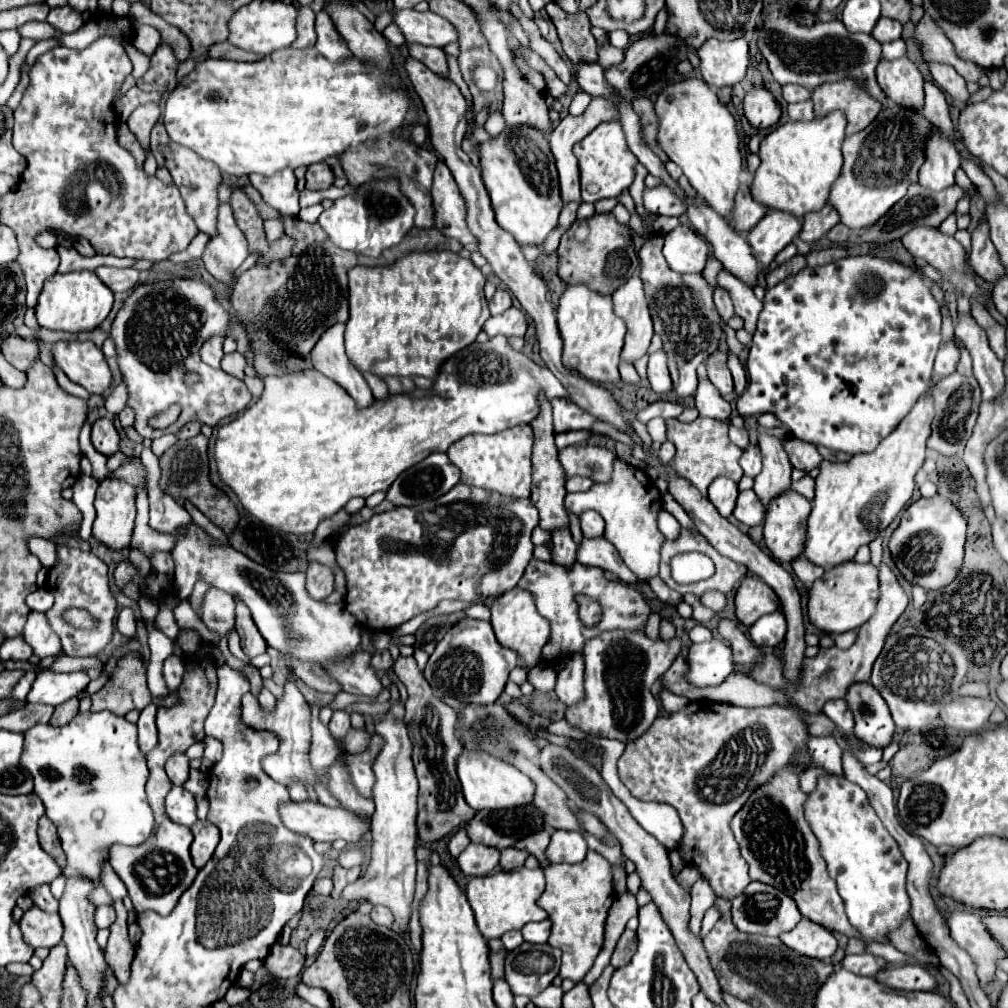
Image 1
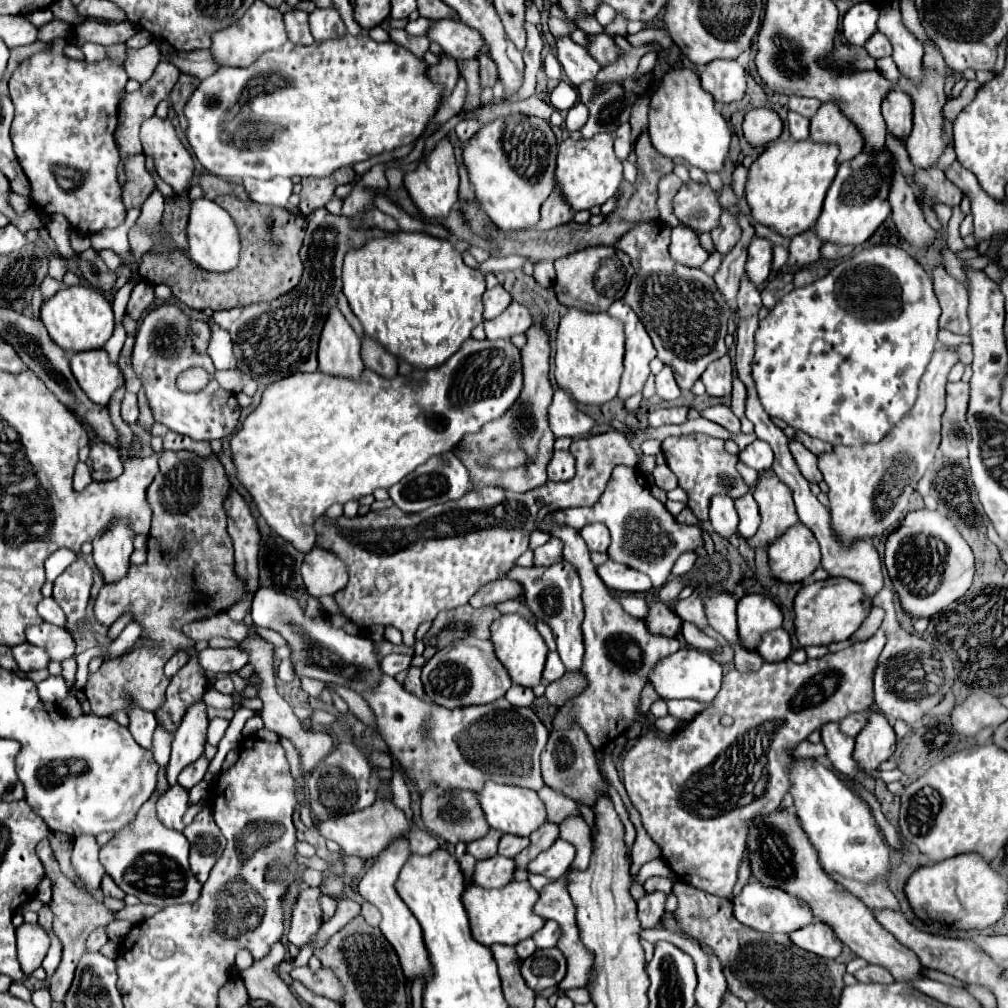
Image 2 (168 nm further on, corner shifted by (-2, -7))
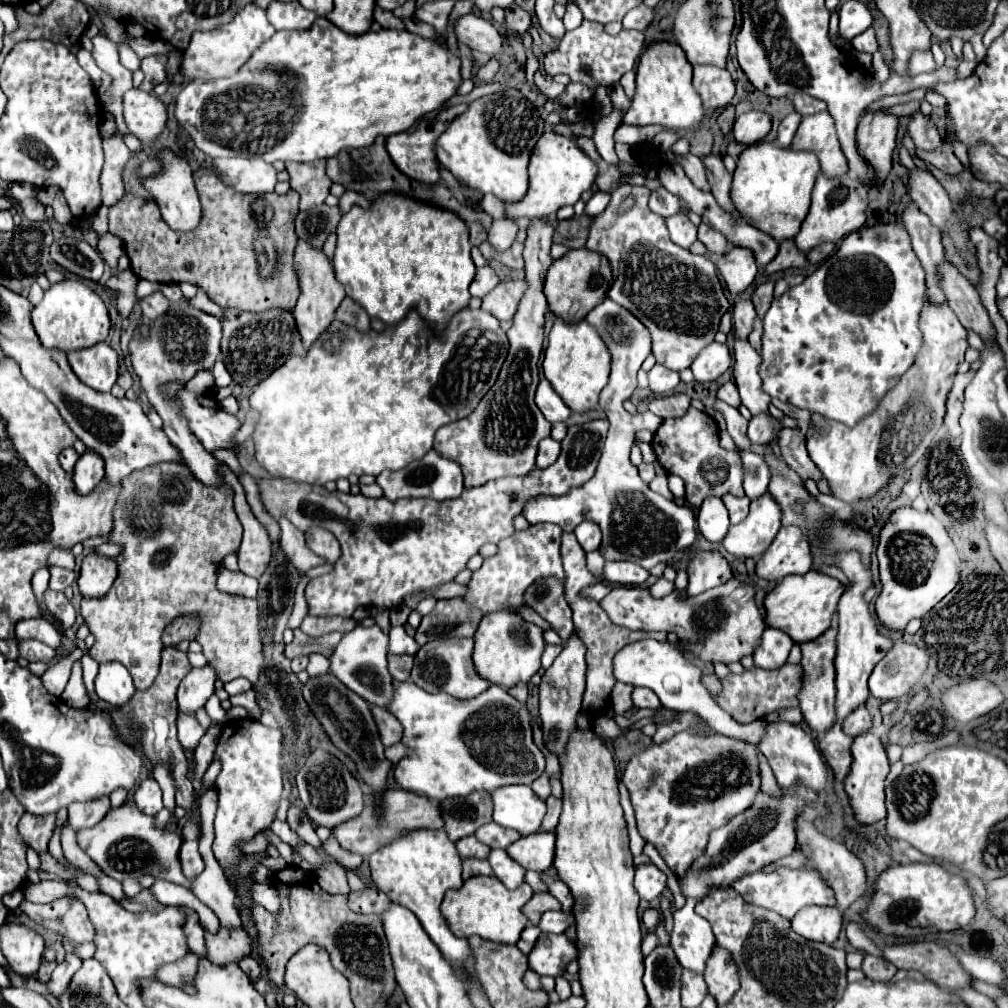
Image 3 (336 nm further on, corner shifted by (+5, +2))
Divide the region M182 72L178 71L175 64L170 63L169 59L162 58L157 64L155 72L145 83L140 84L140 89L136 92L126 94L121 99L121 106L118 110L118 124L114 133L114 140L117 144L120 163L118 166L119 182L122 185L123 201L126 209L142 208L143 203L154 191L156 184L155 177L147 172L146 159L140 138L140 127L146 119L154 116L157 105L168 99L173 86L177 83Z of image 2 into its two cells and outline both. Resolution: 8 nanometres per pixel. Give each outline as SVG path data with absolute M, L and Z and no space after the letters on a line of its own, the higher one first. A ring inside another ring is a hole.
M162 58L162 61L157 64L155 72L151 75L151 78L148 81L145 81L145 83L140 84L139 90L122 97L121 106L118 110L118 124L114 133L114 140L120 154L120 163L118 166L120 185L124 186L124 183L126 183L124 159L126 159L128 155L140 154L143 152L140 138L141 124L146 121L146 119L154 116L157 105L161 101L168 99L168 95L171 94L173 86L177 83L181 74L182 72L178 71L175 64L170 63L169 59Z
M144 152L128 155L124 159L126 183L122 186L126 209L142 208L143 203L154 191L155 177L147 172Z

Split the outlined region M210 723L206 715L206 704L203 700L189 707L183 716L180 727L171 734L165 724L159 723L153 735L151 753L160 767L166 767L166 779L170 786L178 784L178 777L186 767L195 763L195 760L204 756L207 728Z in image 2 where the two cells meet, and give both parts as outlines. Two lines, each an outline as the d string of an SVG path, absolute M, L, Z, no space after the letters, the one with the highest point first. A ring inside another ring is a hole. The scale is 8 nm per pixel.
M201 700L187 709L180 727L172 733L172 748L166 766L166 779L170 786L177 785L178 777L184 769L204 756L209 723L206 704Z
M159 723L154 731L153 747L150 751L160 767L166 767L169 762L172 738L173 735L166 729L165 724Z

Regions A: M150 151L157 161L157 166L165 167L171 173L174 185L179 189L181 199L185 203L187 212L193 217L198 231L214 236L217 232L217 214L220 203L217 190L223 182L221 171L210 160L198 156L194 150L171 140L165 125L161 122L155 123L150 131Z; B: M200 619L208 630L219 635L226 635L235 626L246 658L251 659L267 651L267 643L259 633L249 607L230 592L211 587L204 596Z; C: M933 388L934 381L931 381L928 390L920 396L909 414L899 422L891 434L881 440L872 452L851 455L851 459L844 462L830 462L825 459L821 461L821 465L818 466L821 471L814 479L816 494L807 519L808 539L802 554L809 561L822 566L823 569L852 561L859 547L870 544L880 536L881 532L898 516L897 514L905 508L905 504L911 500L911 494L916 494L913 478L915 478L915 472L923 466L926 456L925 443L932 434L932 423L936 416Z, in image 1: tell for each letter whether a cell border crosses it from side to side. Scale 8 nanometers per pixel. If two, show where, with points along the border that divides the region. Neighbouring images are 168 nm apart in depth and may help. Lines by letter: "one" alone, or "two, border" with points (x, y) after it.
A: one
B: two, border (234, 597), (234, 611), (235, 625)
C: one

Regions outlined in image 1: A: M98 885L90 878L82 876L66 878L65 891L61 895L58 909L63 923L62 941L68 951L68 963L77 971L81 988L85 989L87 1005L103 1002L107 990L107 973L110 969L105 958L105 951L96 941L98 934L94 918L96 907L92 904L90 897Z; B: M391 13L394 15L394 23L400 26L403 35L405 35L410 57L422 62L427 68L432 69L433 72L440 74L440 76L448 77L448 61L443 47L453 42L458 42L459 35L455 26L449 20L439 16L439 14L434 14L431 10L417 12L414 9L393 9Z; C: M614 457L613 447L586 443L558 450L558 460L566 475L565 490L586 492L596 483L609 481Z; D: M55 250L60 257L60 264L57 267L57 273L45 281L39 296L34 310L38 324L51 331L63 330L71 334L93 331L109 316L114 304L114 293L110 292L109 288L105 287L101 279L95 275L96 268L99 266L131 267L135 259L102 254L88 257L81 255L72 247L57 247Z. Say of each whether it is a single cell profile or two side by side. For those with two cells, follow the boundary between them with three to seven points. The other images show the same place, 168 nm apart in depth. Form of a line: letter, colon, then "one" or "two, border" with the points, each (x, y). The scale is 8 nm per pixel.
A: one
B: two, border (406, 43), (415, 42), (423, 45), (434, 45), (442, 49)
C: two, border (566, 476), (586, 476), (590, 477), (595, 483)
D: two, border (94, 271), (81, 269), (57, 273)

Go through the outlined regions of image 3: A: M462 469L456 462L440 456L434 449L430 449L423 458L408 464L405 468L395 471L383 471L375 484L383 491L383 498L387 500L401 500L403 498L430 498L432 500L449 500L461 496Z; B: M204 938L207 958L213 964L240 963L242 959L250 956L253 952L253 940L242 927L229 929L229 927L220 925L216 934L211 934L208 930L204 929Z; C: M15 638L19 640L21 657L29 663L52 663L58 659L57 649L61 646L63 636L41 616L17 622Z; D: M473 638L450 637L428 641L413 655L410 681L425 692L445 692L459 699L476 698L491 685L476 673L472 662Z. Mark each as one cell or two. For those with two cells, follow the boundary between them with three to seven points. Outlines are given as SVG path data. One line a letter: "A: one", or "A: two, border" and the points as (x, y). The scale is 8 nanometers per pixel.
A: one
B: one
C: two, border (19, 641), (29, 638), (38, 639), (56, 649)
D: one

